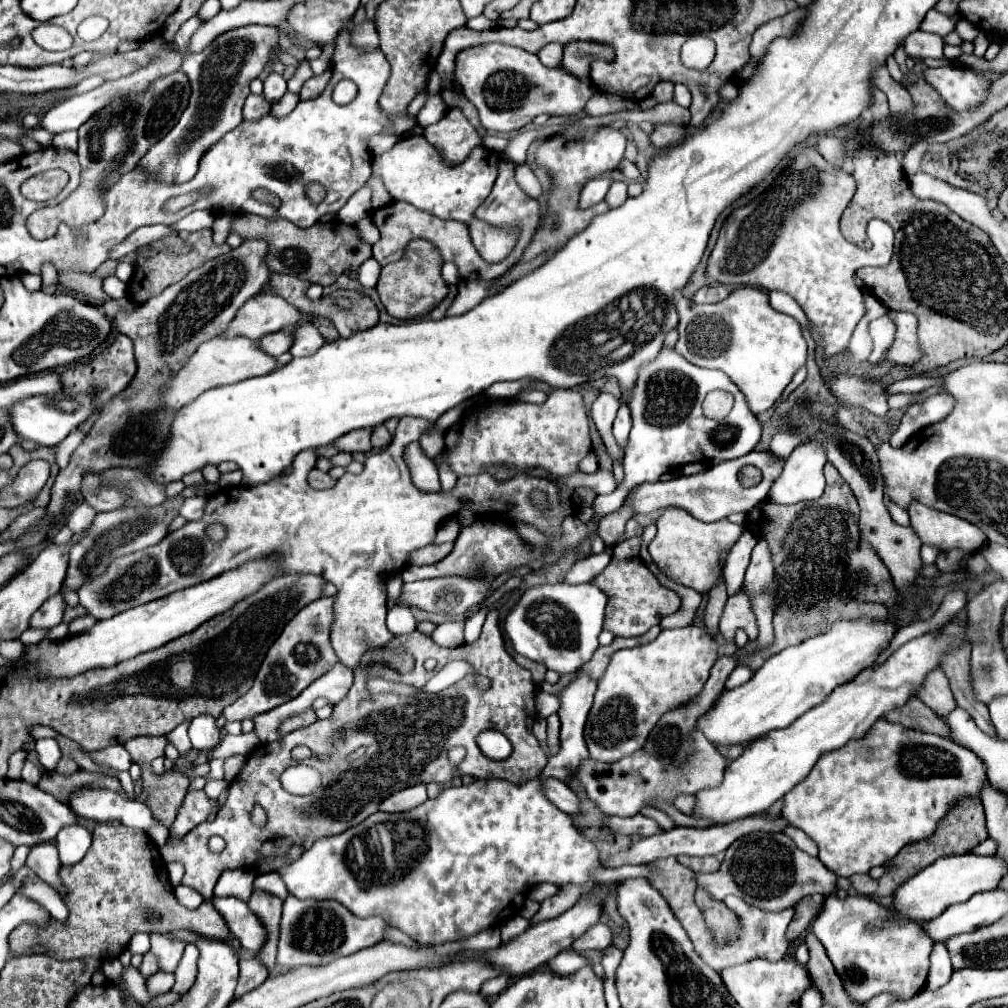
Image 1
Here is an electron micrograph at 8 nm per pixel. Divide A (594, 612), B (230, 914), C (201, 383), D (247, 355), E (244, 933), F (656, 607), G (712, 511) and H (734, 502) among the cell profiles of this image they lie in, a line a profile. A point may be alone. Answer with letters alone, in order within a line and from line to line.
A
B E
C D
F
G H

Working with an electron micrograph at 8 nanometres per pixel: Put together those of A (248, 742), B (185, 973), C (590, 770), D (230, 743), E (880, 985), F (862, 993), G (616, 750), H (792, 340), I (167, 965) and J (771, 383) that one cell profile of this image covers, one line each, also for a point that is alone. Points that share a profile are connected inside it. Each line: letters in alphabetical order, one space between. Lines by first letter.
A D
B
C
E F
G
H J
I

